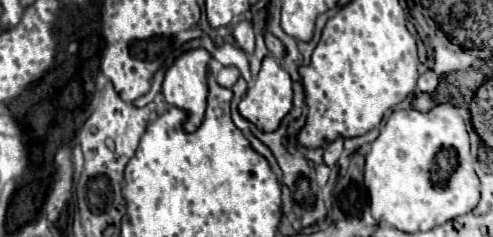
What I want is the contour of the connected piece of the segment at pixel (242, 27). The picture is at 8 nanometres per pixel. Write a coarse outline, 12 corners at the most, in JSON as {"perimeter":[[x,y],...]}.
{"perimeter":[[243,19],[233,29],[233,41],[247,55],[255,49],[251,21]]}

